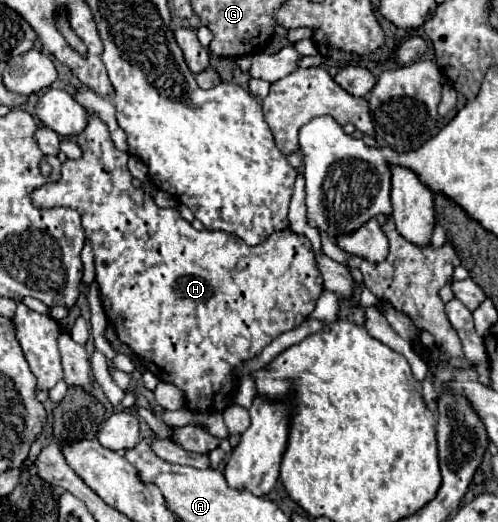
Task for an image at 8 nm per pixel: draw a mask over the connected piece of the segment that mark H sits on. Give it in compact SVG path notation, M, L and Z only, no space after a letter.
M89 116L87 128L77 136L77 144L83 150L83 156L79 160L67 160L63 164L61 170L61 178L55 184L43 184L39 188L35 188L31 192L31 202L37 208L55 208L55 206L67 206L67 208L75 208L81 218L83 218L83 228L85 228L85 236L91 240L93 244L93 252L95 252L95 280L101 288L101 302L103 302L103 310L107 314L107 320L115 326L115 332L119 336L121 342L125 342L145 364L147 370L151 370L157 378L161 380L169 380L173 386L177 386L183 396L185 396L185 408L187 410L203 410L203 412L223 412L229 404L233 404L235 396L237 396L237 376L235 376L235 368L239 368L245 360L255 358L261 354L261 350L271 344L279 334L295 330L301 326L301 322L305 322L311 312L315 310L315 302L319 298L319 294L323 292L323 278L321 272L317 268L317 260L315 260L315 252L311 248L311 242L301 236L291 232L289 228L271 234L263 244L259 246L247 246L243 240L239 240L233 234L227 234L223 230L195 230L189 222L185 222L181 218L181 214L175 208L159 208L153 198L149 194L145 194L141 188L133 186L133 176L127 170L127 160L129 154L121 152L115 148L107 126L99 120L99 116Z

